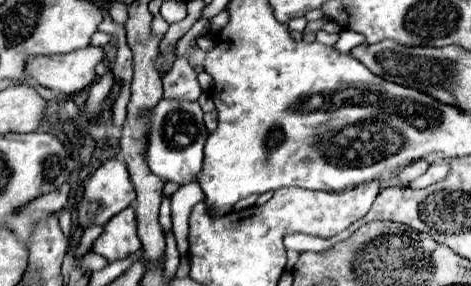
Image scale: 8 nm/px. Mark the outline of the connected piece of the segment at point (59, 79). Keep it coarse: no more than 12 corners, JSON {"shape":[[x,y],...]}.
{"shape":[[101,46],[29,58],[41,86],[73,96],[97,80]]}

